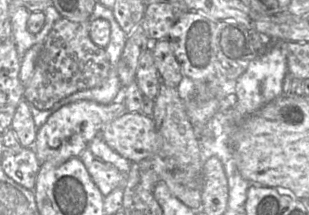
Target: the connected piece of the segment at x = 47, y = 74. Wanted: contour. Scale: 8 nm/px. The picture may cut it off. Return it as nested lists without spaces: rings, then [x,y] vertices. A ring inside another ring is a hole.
[[[63,17],[54,23],[43,42],[33,75],[26,84],[23,100],[39,110],[48,110],[61,99],[104,82],[110,70],[109,57],[104,48],[91,40],[89,28],[90,21],[72,22]]]

